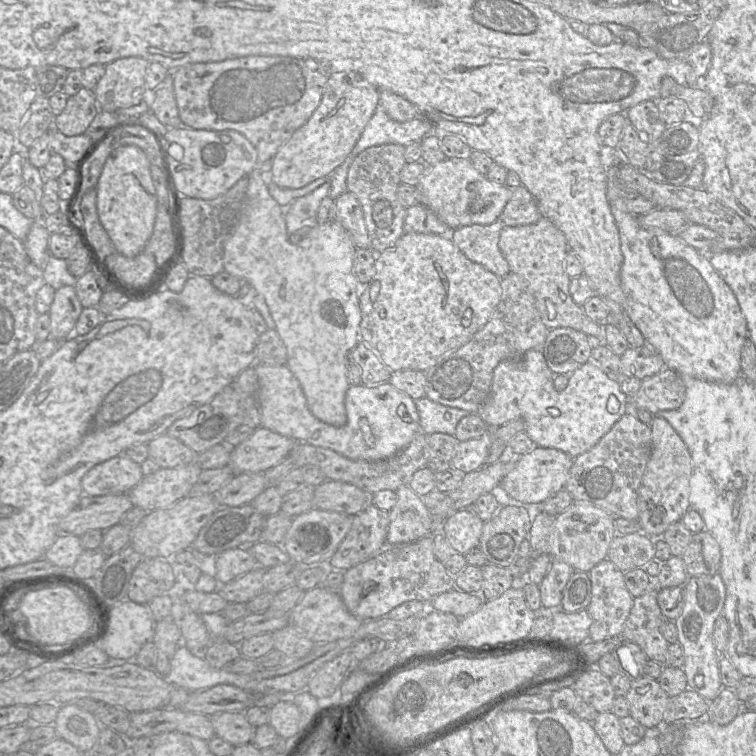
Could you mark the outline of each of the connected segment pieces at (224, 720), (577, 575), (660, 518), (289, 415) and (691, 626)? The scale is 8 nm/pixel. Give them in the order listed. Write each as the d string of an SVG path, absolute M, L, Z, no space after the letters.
M223 712L209 717L216 737L234 747L252 742L257 728L249 723L244 712Z
M575 571L562 592L559 608L567 613L586 609L592 598L592 585L588 572Z
M664 418L654 419L650 427L652 450L638 489L637 509L642 533L655 540L662 538L664 531L678 522L690 509L690 478L693 466L684 441Z
M253 365L258 379L258 405L261 426L299 443L331 449L352 460L382 460L395 455L405 448L420 430L420 417L415 400L391 383L365 386L351 385L346 391L345 409L347 420L345 425L335 427L318 420L309 410L307 400L300 382L287 365L267 366Z
M719 573L689 577L684 588L684 608L674 621L678 643L684 652L684 664L681 668L686 675L687 690L693 690L712 702L723 688L718 664L719 652L713 642L713 630L715 621L722 616L726 588Z

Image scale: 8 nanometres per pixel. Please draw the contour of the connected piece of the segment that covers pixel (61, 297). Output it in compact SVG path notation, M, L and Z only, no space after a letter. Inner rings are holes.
M63 286L56 290L48 311L50 332L48 339L66 340L73 334L76 322L83 310L75 288Z

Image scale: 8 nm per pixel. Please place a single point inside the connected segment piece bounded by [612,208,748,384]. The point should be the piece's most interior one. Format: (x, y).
(686, 312)

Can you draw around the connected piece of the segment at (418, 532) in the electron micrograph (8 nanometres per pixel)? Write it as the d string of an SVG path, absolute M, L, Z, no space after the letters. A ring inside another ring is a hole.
M400 486L395 492L397 502L389 511L386 546L398 546L433 536L434 521L422 498L408 486Z

